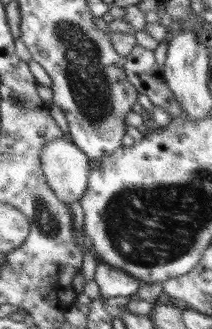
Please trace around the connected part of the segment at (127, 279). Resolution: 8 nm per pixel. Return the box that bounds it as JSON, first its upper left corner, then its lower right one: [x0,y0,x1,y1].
[93,262,143,299]

